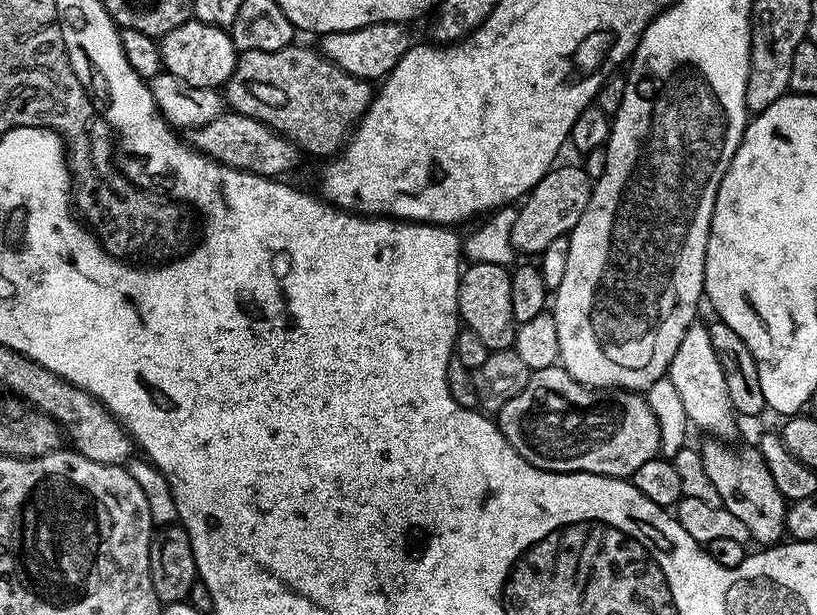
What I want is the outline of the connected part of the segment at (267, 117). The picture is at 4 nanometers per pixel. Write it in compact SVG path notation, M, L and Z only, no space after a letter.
M293 42L282 50L246 50L236 58L236 69L222 89L227 107L238 114L246 114L250 118L258 118L266 126L270 126L287 140L295 142L301 153L312 156L328 156L332 158L343 149L354 125L364 116L374 95L374 88L369 81L353 78L346 74L334 62L320 55L315 47L299 48Z

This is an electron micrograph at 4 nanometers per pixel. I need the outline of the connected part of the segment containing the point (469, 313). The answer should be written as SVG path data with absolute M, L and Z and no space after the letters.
M469 263L460 274L458 306L463 327L478 334L478 338L482 338L482 342L494 352L511 349L516 343L518 325L514 306L510 306L511 281L511 271L502 265Z

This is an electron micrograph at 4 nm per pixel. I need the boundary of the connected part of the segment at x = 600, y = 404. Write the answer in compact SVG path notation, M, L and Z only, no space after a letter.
M562 366L543 368L537 372L533 372L531 378L528 380L526 390L522 390L522 394L514 394L514 398L510 398L510 402L506 402L506 406L500 408L498 423L502 434L506 438L506 442L510 442L510 446L514 446L514 450L518 450L518 454L522 454L522 458L526 458L526 462L530 462L547 472L589 472L590 474L598 474L599 476L630 478L634 474L634 470L638 470L638 466L643 466L644 463L657 459L660 452L658 418L654 418L654 410L650 410L647 399L641 393L588 388L582 382L578 382Z

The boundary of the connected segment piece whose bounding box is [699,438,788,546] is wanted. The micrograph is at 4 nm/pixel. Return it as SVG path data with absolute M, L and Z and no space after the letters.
M710 438L699 447L704 472L713 483L721 498L721 507L745 523L749 537L760 546L778 544L787 531L787 500L774 484L774 478L766 470L759 449L746 448L740 452L730 450L727 443Z

